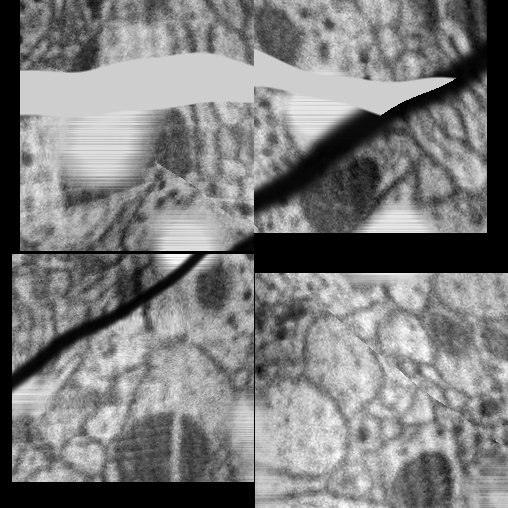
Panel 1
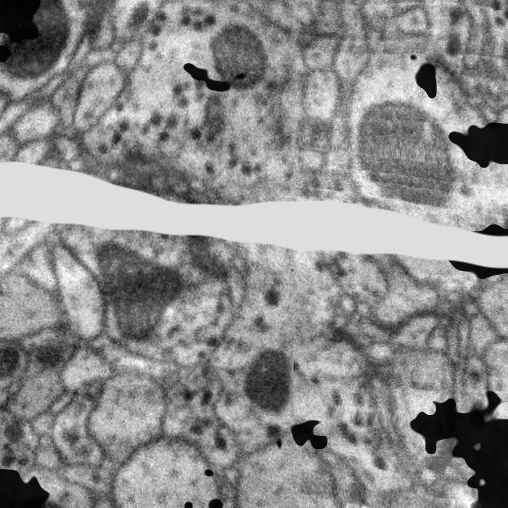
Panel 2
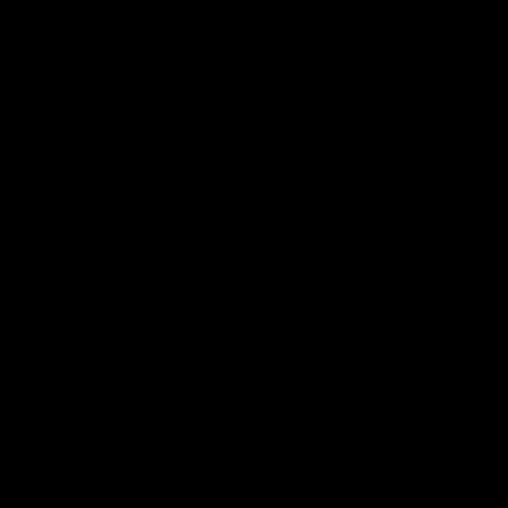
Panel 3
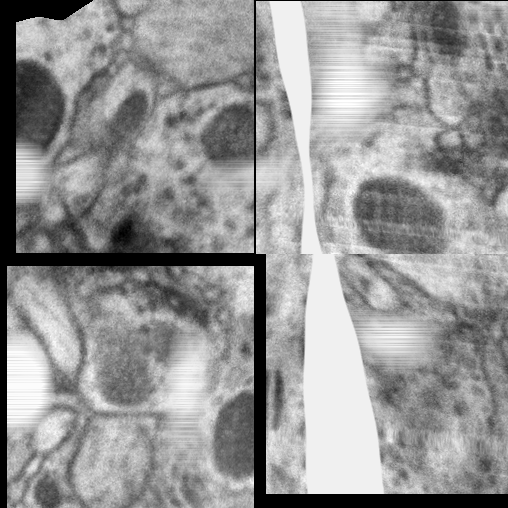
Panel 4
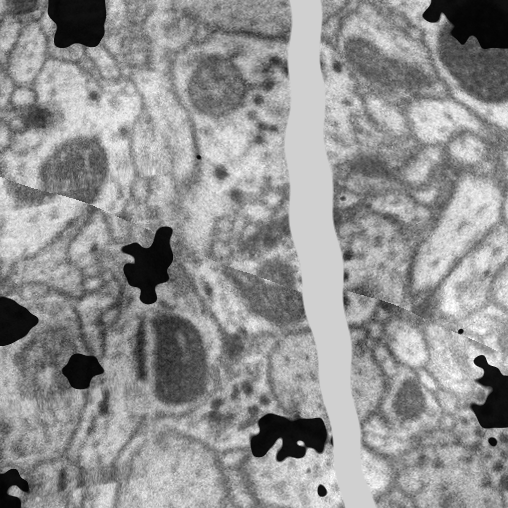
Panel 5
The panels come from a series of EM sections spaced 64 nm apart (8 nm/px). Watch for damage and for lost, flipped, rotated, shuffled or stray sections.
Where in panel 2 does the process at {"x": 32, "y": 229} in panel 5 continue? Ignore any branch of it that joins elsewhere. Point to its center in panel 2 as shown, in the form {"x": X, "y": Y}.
{"x": 419, "y": 151}

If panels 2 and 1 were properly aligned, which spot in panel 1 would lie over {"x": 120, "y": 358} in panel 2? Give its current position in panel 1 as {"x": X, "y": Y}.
{"x": 375, "y": 318}

